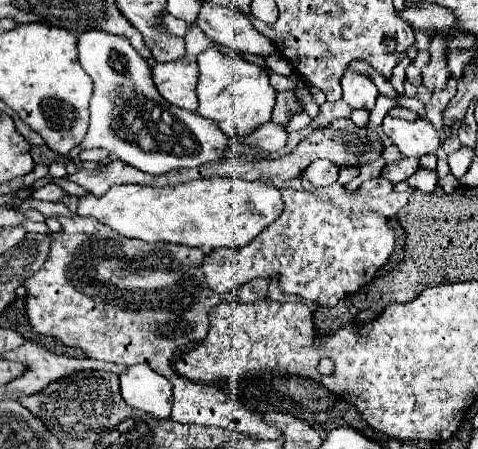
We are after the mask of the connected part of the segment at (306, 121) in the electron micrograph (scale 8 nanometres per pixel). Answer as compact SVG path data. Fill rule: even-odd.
M301 112L299 114L295 114L290 119L289 123L285 125L285 129L288 133L295 130L298 131L307 127L311 122L312 122L312 118L308 114Z

